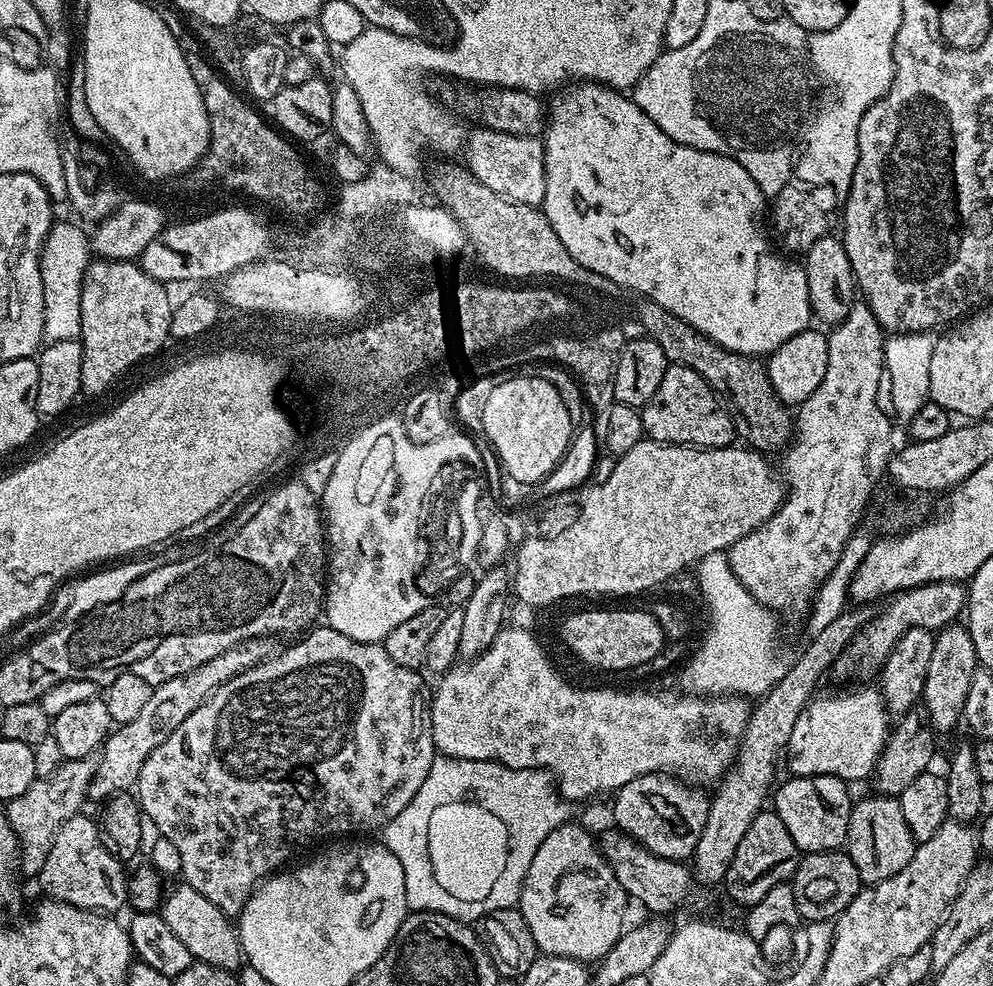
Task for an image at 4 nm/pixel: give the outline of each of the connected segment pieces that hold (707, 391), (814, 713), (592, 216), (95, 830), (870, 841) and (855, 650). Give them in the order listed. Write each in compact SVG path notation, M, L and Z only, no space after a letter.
M669 363L666 374L662 374L662 382L658 390L648 399L642 409L644 431L647 439L659 440L661 444L682 444L698 448L727 448L736 436L736 427L732 425L732 415L728 413L719 396L692 368L681 364Z
M852 688L849 692L832 692L821 700L812 698L798 715L793 733L786 749L786 764L788 760L789 773L792 776L837 776L839 780L867 781L876 768L880 755L884 750L890 735L890 713L884 707L884 697L881 689Z
M572 82L561 87L552 98L552 105L549 103L546 108L546 123L542 131L546 166L546 194L542 209L574 261L581 263L588 270L610 278L617 283L620 290L629 288L632 292L641 292L641 297L654 301L670 314L682 318L682 322L710 338L718 346L743 356L767 357L774 350L778 350L778 346L794 338L794 334L804 332L810 327L814 317L803 267L799 263L791 264L790 261L783 260L778 253L772 252L772 244L764 233L766 197L754 182L754 178L750 178L750 174L746 174L746 170L742 170L742 166L738 166L734 158L675 144L662 130L658 130L658 126L654 126L654 122L650 122L648 115L637 106L631 95L615 88L607 88L605 84Z
M87 814L72 816L65 824L61 824L56 832L56 837L52 840L50 854L46 854L46 862L40 867L38 883L44 887L45 897L61 900L70 906L85 908L91 912L103 912L105 914L119 913L120 907L128 904L128 882L129 877L124 876L125 865L106 850L106 846L100 837L100 829L97 821L92 820Z
M871 794L865 800L857 799L852 805L846 851L858 870L861 881L871 886L886 878L894 878L916 853L916 839L906 826L899 799L891 796Z
M943 580L942 582L930 582L917 588L909 588L908 591L899 593L886 608L879 609L870 621L848 645L846 660L857 664L862 671L868 672L879 669L888 661L888 656L896 649L898 638L906 634L911 628L930 628L939 630L948 624L957 623L961 619L968 602L967 587L958 580Z

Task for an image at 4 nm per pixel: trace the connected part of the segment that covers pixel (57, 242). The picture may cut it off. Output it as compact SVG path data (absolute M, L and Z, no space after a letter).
M53 223L40 251L44 340L49 344L75 340L80 334L82 282L90 263L90 236L76 224Z

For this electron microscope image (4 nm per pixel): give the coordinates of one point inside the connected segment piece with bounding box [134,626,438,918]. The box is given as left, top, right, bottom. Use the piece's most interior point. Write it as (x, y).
(331, 736)

